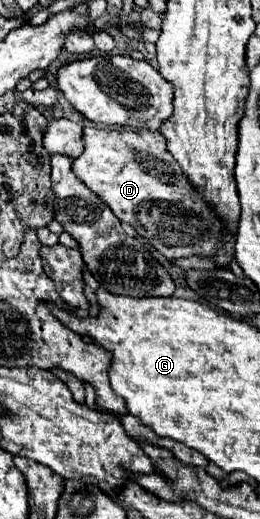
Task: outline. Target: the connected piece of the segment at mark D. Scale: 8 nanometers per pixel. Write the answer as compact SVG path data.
M85 127L83 145L85 151L71 167L75 177L97 193L115 217L133 225L139 235L149 239L163 257L203 257L215 253L223 223L211 213L207 201L191 189L191 183L183 179L181 167L165 149L165 139L159 131Z

